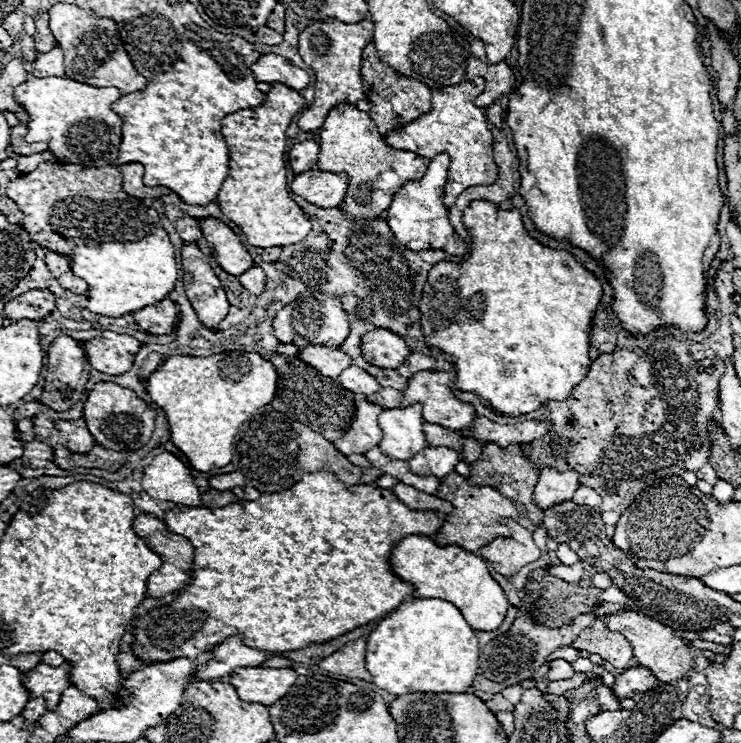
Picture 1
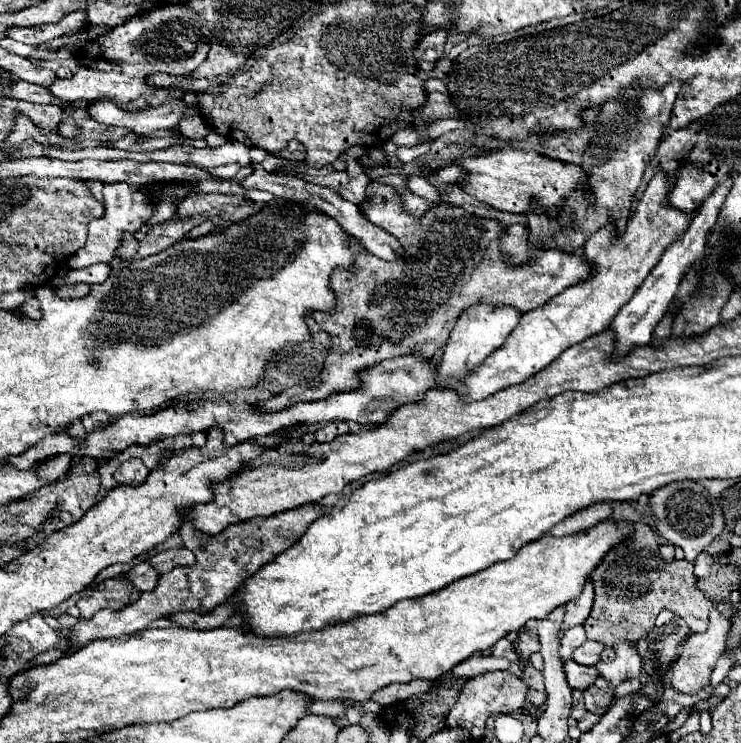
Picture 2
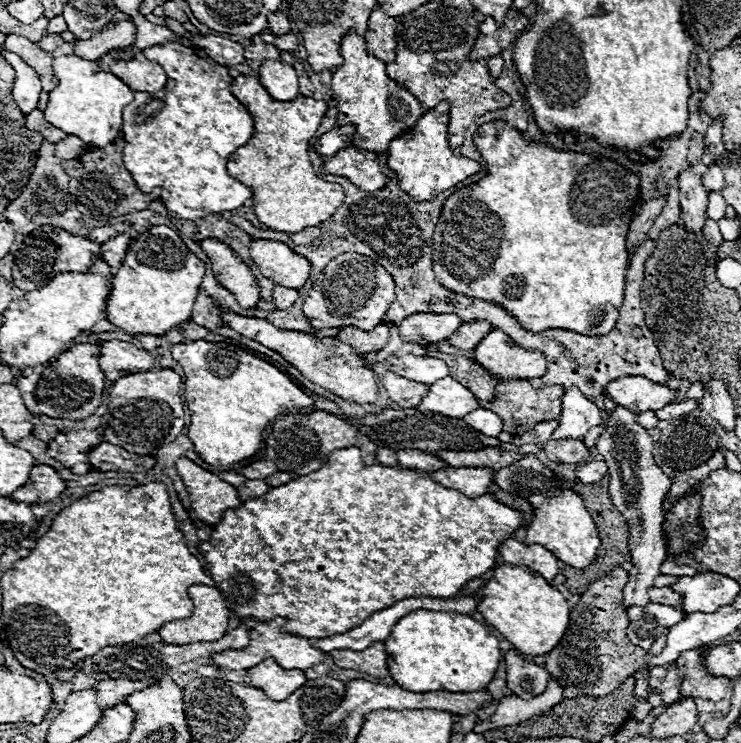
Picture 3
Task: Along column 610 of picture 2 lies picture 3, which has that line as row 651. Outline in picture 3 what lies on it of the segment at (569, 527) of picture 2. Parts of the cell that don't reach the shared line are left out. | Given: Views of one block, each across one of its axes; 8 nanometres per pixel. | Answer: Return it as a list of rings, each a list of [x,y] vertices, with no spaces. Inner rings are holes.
[[[516,650],[506,652],[506,686],[520,698],[530,700],[534,696],[540,696],[550,680],[550,674],[546,668],[530,664],[522,660]]]

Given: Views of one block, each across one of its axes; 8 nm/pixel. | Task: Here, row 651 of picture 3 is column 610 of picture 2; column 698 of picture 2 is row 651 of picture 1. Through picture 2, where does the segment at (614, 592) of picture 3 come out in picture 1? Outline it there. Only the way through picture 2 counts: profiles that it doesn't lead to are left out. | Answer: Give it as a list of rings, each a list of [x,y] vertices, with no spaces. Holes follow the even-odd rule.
[[[594,620],[590,628],[584,628],[584,632],[578,634],[578,640],[574,640],[572,646],[576,650],[598,654],[616,668],[626,668],[628,660],[632,658],[632,646],[628,644],[628,640],[622,634],[610,632],[602,624],[602,620]]]

